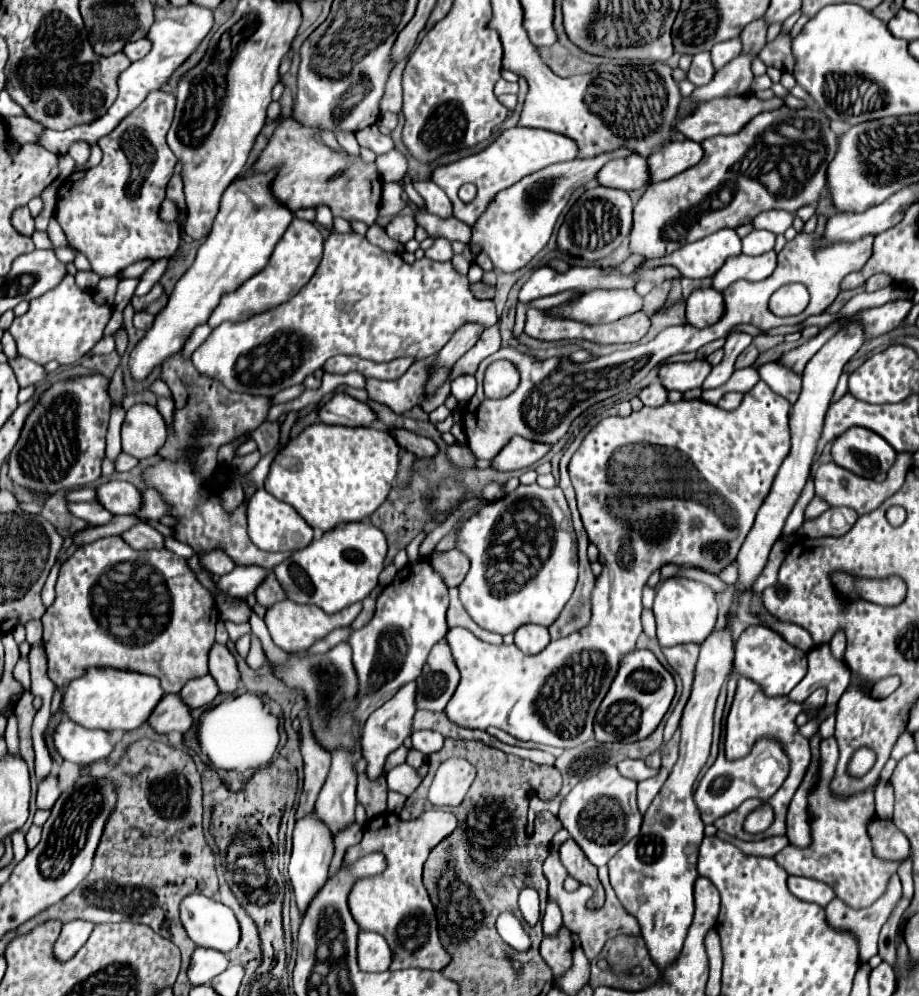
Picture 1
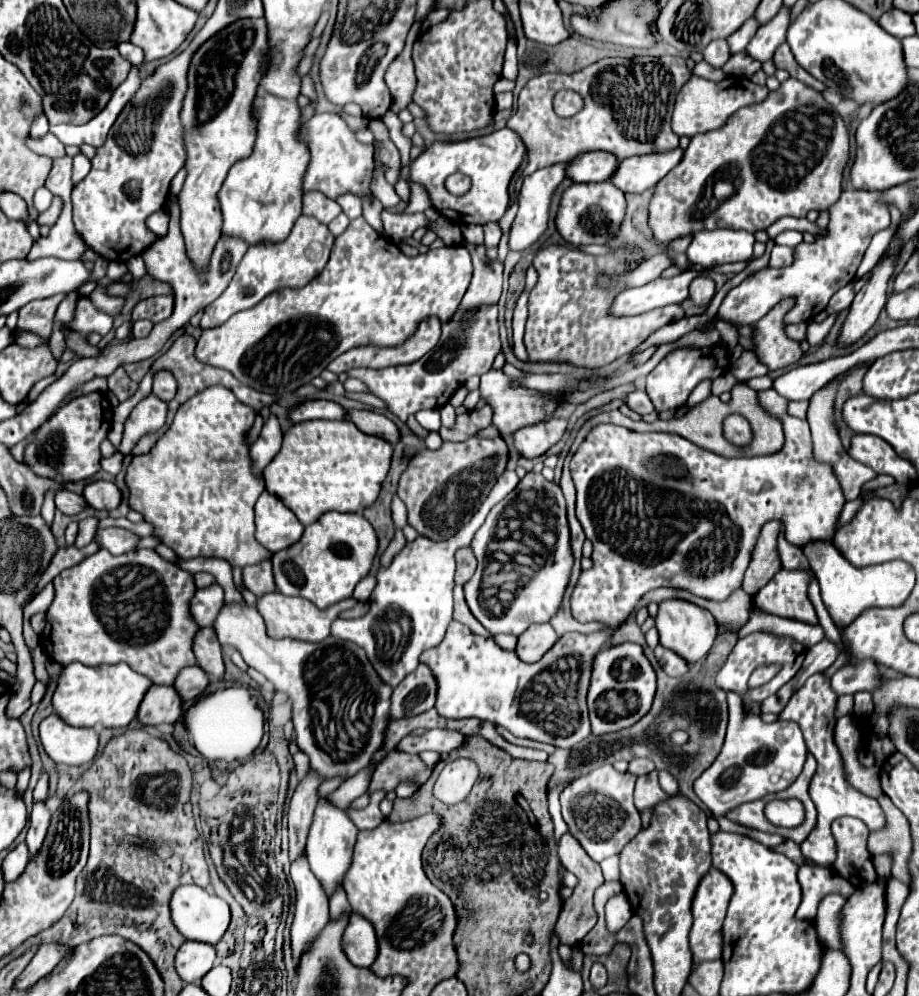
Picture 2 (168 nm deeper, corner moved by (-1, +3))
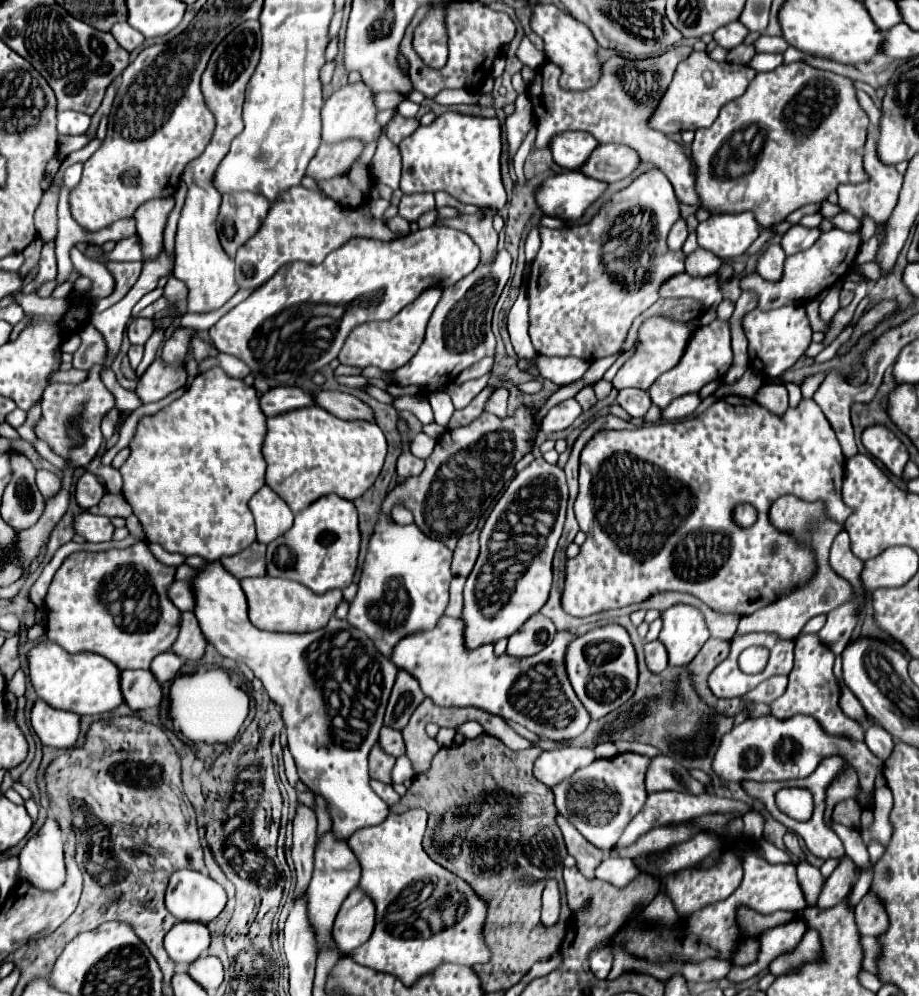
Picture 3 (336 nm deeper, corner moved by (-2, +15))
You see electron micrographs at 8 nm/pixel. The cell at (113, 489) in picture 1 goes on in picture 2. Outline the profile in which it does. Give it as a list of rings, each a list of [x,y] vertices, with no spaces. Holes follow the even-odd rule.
[[[94,481],[94,483],[88,483],[84,487],[84,493],[82,493],[84,501],[88,507],[92,509],[106,509],[106,511],[112,511],[120,505],[120,491],[114,483],[110,481]]]

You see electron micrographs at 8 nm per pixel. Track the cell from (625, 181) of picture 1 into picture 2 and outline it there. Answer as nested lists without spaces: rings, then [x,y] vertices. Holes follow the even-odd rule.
[[[606,151],[580,153],[574,161],[568,161],[566,177],[572,179],[574,183],[608,181],[608,177],[614,173],[616,165],[618,165],[618,159]]]

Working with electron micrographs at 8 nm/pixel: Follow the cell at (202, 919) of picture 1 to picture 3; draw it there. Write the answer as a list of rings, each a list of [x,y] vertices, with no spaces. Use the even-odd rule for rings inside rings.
[[[181,869],[169,879],[165,905],[179,921],[199,921],[207,925],[225,909],[227,893],[211,877]]]

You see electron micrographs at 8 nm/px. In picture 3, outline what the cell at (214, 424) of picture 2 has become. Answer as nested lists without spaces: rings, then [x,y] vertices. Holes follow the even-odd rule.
[[[223,369],[199,373],[183,397],[155,415],[139,421],[137,433],[129,443],[131,455],[121,465],[123,497],[141,521],[147,541],[159,543],[169,553],[201,555],[209,561],[237,555],[257,541],[255,521],[247,507],[253,493],[265,485],[267,463],[261,447],[265,441],[267,417],[261,411],[257,391],[245,381],[235,381]]]

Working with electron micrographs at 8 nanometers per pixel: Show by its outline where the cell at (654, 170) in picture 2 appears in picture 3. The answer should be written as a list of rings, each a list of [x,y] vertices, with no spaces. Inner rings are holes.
[[[601,145],[583,169],[581,173],[587,173],[589,177],[595,177],[599,181],[619,181],[629,177],[639,167],[639,155],[635,149],[625,145]]]

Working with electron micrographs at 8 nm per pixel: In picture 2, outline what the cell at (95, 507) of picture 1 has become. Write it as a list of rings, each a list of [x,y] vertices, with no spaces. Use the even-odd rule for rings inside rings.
[[[66,489],[56,491],[54,503],[56,503],[56,509],[60,509],[64,515],[76,515],[86,507],[86,501],[82,495],[76,495],[76,493],[66,491]]]

